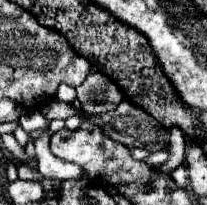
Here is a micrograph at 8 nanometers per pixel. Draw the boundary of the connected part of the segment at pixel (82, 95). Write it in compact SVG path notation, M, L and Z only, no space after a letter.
M91 72L83 84L77 88L77 100L81 102L81 108L89 114L103 114L117 108L117 104L125 98L123 90L115 86L111 78L105 78L105 74Z

